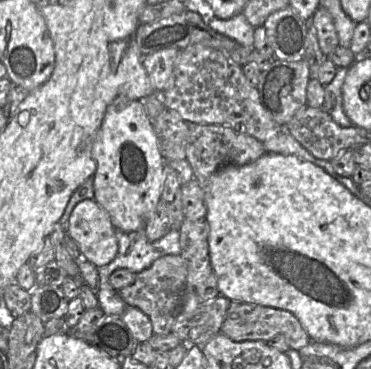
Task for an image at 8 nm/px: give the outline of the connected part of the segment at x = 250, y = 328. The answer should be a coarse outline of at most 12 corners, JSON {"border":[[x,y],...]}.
{"border":[[230,302],[221,332],[236,342],[311,341],[290,311]]}

